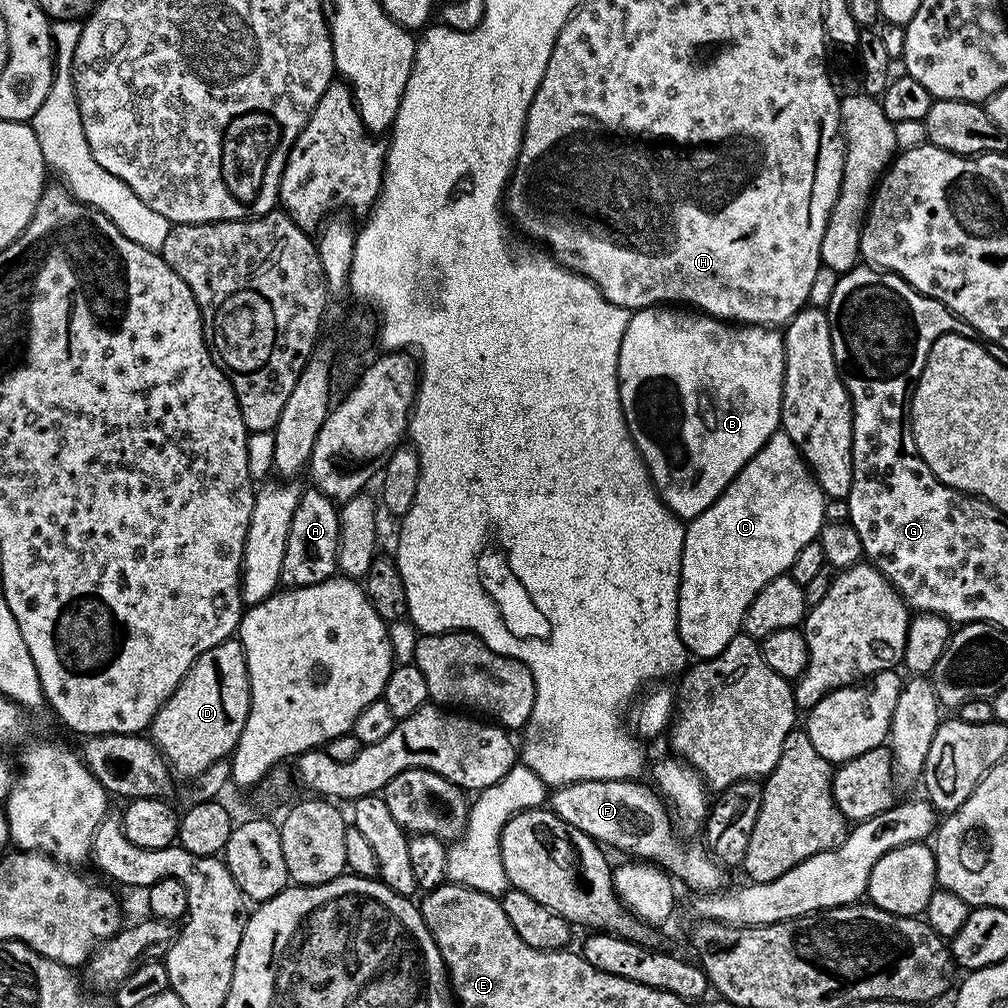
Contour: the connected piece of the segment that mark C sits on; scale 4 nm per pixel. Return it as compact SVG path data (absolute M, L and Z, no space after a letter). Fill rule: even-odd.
M782 430L776 431L762 450L733 478L728 489L702 514L687 521L682 546L680 593L678 594L678 634L687 650L696 660L709 660L742 632L744 615L762 590L774 578L791 569L798 550L820 535L824 519L826 497L812 475L807 462Z

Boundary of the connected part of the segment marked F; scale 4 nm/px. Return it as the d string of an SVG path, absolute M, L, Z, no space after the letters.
M633 778L561 784L551 793L550 808L558 818L562 818L562 822L582 830L582 834L591 840L609 849L621 848L624 852L633 852L636 855L633 857L643 858L667 870L679 883L681 880L686 887L693 888L696 894L727 889L729 873L712 859L711 852L703 843L683 844L676 840L676 832L672 829L674 820L666 811L663 799L647 783L644 785L640 782Z

